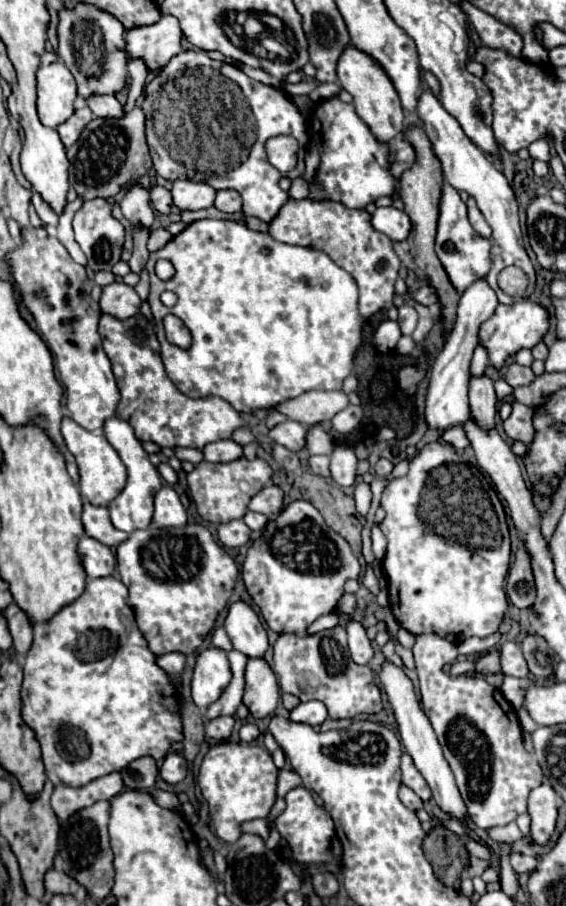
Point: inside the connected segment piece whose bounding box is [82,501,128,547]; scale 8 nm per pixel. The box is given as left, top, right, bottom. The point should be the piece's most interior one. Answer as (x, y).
(96, 520)

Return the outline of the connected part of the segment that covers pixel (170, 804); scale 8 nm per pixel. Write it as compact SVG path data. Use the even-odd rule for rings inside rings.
M152 791L152 797L162 805L162 807L168 807L172 811L178 811L180 809L180 801L174 793L166 793L166 791Z

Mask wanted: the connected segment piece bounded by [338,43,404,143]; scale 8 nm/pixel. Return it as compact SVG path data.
M352 43L342 51L338 59L338 83L342 89L346 89L354 97L354 107L358 115L364 119L364 123L372 129L378 141L390 141L392 137L398 137L404 129L404 111L400 105L400 97L396 95L396 89L392 81L388 79L386 71L364 51L356 49Z

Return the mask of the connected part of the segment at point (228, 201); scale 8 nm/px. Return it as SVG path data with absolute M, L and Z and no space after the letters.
M218 191L214 207L224 213L238 213L242 209L242 199L236 191Z

